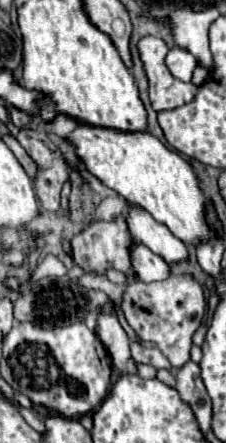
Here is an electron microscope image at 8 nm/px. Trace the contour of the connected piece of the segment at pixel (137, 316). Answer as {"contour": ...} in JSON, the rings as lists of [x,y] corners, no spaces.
{"contour":[[[191,274],[169,276],[159,282],[133,280],[123,290],[121,308],[129,326],[137,332],[137,336],[141,340],[157,344],[157,348],[171,362],[171,366],[181,368],[189,360],[191,336],[201,326],[205,314],[203,288]]]}

